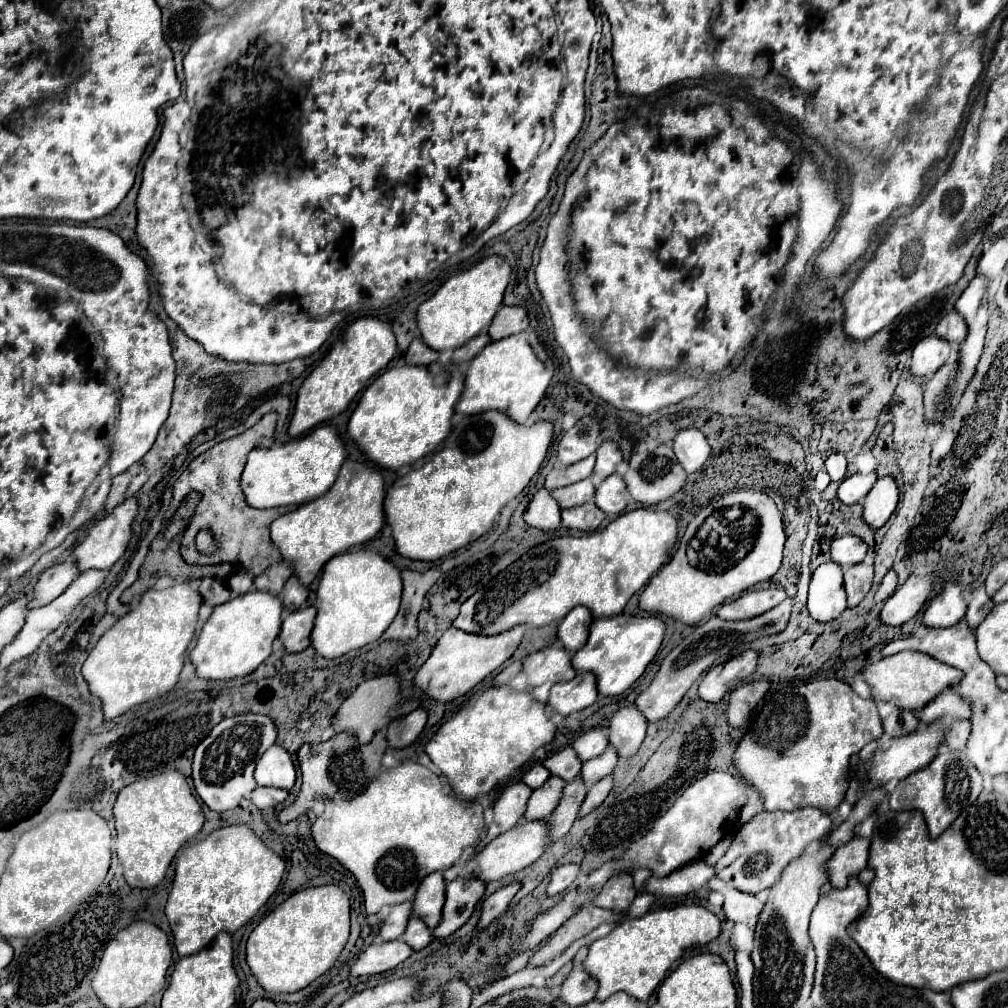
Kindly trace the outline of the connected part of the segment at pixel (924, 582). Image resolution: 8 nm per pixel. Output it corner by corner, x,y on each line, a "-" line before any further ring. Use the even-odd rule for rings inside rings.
911,574
907,582
899,586
895,594
881,608
879,614
881,622
887,626
901,626
903,622
911,620
921,610
931,590
933,590
933,578
929,574
925,576

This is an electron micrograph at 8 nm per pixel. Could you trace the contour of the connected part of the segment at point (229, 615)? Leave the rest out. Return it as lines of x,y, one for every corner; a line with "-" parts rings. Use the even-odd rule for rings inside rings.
251,590
215,606
211,618
205,622
197,646
191,652
191,660
199,678
231,680
251,674
271,654
273,640
281,632
283,602
279,596

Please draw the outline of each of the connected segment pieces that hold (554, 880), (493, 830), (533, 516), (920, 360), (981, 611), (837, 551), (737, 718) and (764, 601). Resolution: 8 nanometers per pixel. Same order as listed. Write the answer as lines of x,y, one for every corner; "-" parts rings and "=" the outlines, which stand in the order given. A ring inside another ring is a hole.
563,864
563,866
559,866
553,872
553,876
551,876
551,882
547,886
547,894
549,896
561,894
563,890
567,890
575,882
577,874
579,874
579,866
577,864
=
523,782
509,784
501,792
499,800
493,806
495,820
493,820
493,824
487,830
487,836
481,840
479,850
481,850
481,846
485,846
485,842
491,842
493,838
497,838
497,834
503,834
503,832
511,830
523,818
525,806
527,806
527,800
529,800
531,792
533,790
529,790
529,786
525,786
=
545,488
537,490
531,504
527,506
525,522
539,530
555,530
561,526
561,508
=
937,334
923,338
913,350
911,374
915,374
915,376
935,374
945,364
945,360
949,358
949,352
951,352
949,342
939,338
=
977,588
973,592
973,600
969,602
969,608
967,608
967,614
965,614
965,620
969,624
971,630
977,628
977,622
981,622
981,618
985,618
985,614
993,608
993,602
991,598
985,594
983,588
=
843,536
831,544
831,560
843,568
859,564
865,558
865,552
867,544
859,536
=
767,680
739,684
729,696
729,706
727,706
729,724
733,728
739,728
749,718
751,710
757,706
757,702
765,696
767,690
769,690
769,682
=
767,588
767,590
755,590
755,592
745,592
741,598
723,604
717,610
717,616
723,620
747,620
747,618
755,618
767,610
771,610
773,606
781,604
787,598
785,590
777,590
777,588

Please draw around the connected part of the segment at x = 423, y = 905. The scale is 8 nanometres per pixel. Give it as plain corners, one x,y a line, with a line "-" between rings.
433,872
421,880
417,894
413,898
411,914
421,918
431,930
439,924
445,902
445,880
441,872

